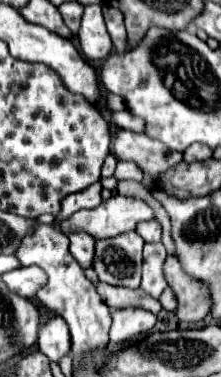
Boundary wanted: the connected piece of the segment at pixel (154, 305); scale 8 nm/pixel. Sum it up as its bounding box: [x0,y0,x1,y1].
[96,284,160,314]

